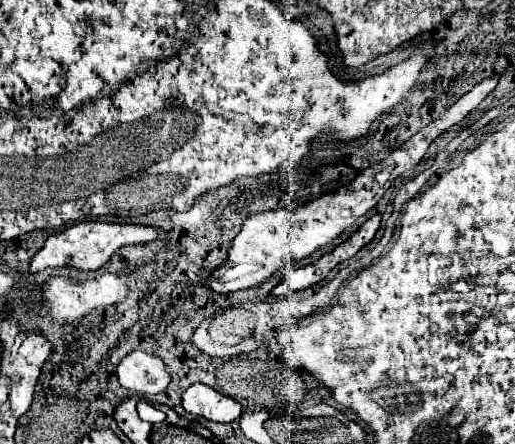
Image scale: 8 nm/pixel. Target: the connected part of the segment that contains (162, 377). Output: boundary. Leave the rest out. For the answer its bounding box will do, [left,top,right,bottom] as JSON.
[117,351,171,395]

